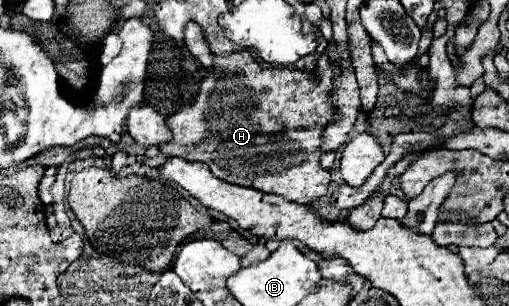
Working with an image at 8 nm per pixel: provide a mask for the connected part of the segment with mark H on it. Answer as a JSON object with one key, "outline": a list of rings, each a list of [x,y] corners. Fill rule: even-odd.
{"outline":[[[237,50],[223,56],[213,54],[213,68],[205,70],[193,104],[181,106],[175,114],[167,116],[167,126],[171,128],[173,138],[161,146],[161,154],[181,156],[189,162],[199,160],[225,182],[279,194],[289,202],[311,204],[323,198],[331,184],[331,172],[321,168],[319,154],[321,132],[337,114],[337,108],[331,108],[331,90],[339,70],[341,68],[331,62],[327,50],[317,60],[313,76],[297,68],[265,68],[249,50]]]}

